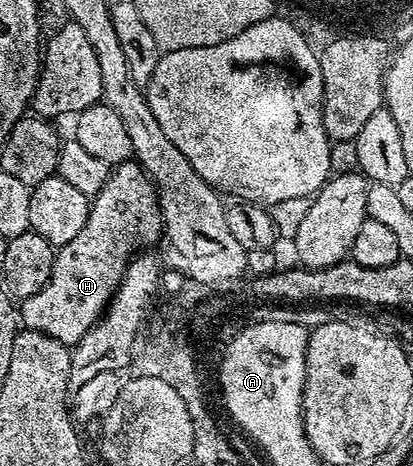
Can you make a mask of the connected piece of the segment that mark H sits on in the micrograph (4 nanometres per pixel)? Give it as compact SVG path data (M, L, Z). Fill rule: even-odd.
M129 162L127 164L115 165L115 168L109 175L106 186L102 188L97 196L91 197L90 203L92 205L92 209L86 218L86 226L82 226L82 234L78 234L78 238L74 238L74 242L59 245L50 282L47 284L47 286L45 286L45 288L43 288L42 291L39 291L38 294L34 294L33 296L25 296L19 301L18 316L22 321L23 327L27 329L27 331L45 332L46 335L48 335L50 338L54 338L58 342L62 342L63 344L69 346L75 346L84 339L87 333L91 331L96 324L100 323L101 317L104 315L108 305L112 301L112 297L115 296L120 285L124 283L124 277L130 265L133 263L134 257L137 255L135 252L138 251L139 248L146 247L147 244L154 243L155 240L160 236L160 208L158 205L156 205L156 188L151 184L150 181L148 181L148 179L150 179L149 173L145 171L145 169L141 167L139 163Z

